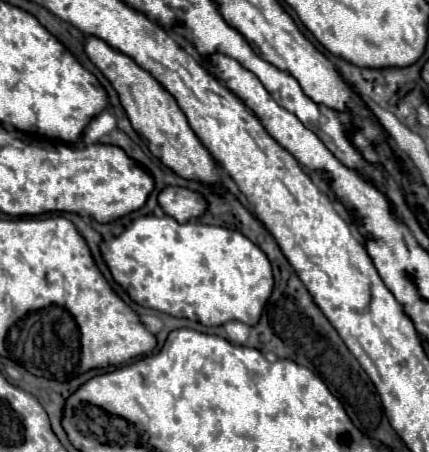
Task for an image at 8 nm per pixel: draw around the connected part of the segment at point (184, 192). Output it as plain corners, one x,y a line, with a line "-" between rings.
180,186
164,188
158,196
158,202
168,216
174,216
174,220
182,222
198,220
208,210
208,202
202,194

